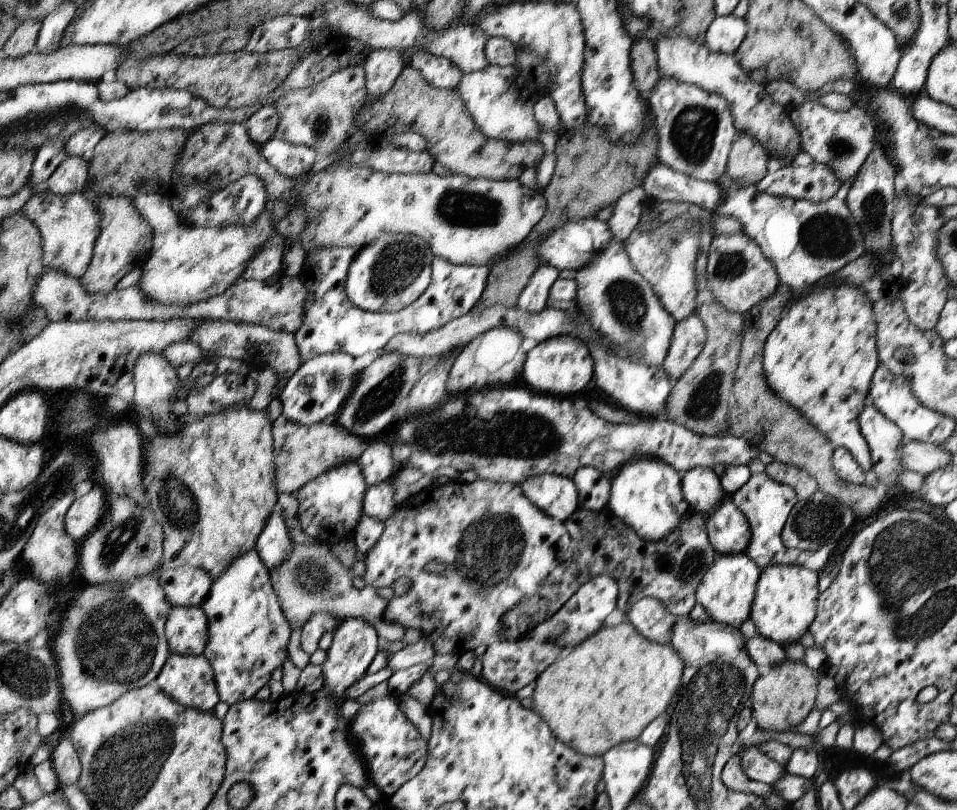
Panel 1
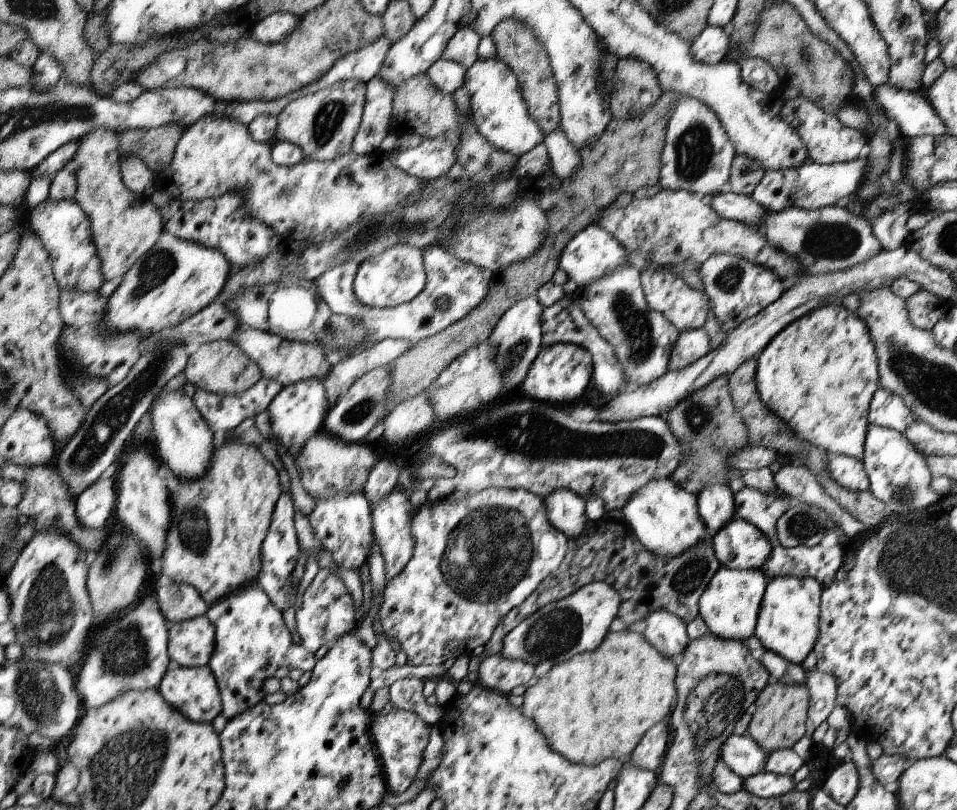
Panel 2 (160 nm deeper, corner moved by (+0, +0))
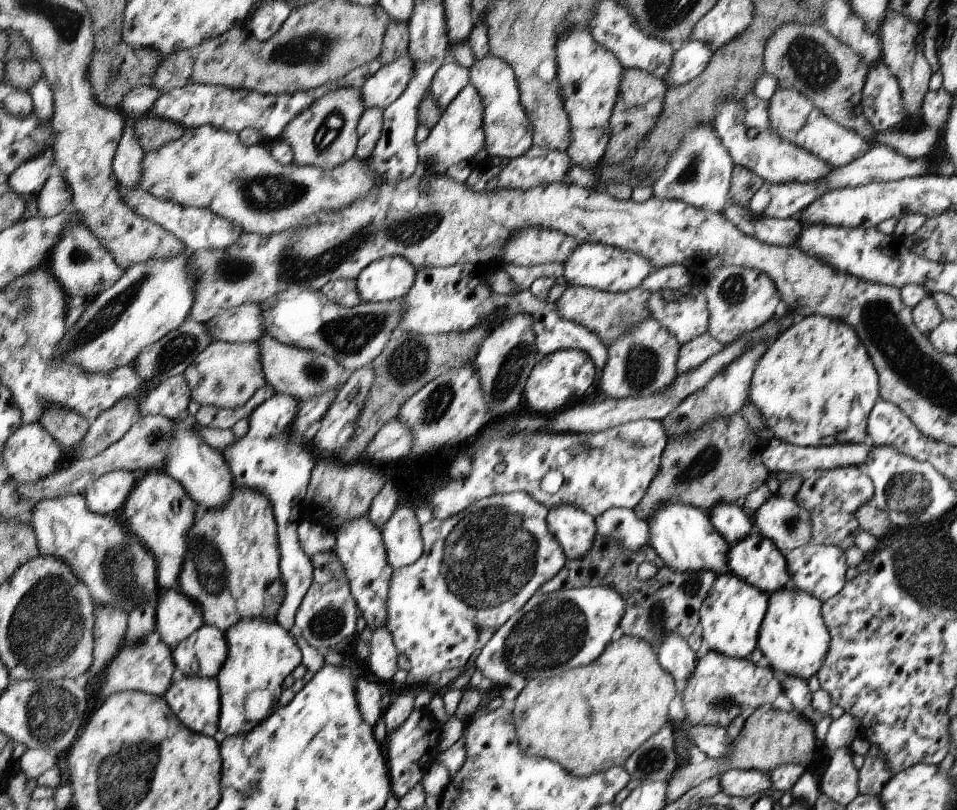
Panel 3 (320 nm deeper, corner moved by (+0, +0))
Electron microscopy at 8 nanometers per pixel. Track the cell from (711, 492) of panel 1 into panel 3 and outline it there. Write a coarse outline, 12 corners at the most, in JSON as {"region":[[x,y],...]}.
{"region":[[734,503],[716,505],[715,529],[732,546],[755,531],[754,518]]}

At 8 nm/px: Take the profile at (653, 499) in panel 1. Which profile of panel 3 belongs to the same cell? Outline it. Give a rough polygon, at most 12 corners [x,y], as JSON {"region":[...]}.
{"region":[[663,505],[646,522],[660,563],[730,573],[731,545],[707,512]]}

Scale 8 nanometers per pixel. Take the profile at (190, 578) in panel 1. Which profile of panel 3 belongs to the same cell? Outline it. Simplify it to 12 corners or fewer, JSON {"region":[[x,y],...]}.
{"region":[[177,589],[154,606],[155,630],[172,649],[205,624]]}

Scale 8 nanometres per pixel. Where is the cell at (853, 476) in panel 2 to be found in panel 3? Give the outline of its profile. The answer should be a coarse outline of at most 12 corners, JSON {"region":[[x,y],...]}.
{"region":[[863,468],[805,475],[795,501],[813,544],[854,545],[875,496]]}

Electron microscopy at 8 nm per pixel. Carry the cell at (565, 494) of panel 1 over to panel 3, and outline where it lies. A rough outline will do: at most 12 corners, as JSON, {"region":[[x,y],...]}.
{"region":[[572,505],[550,509],[547,523],[567,560],[595,544],[595,517]]}

